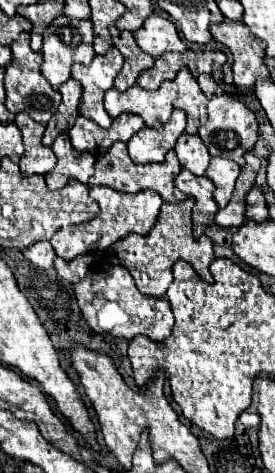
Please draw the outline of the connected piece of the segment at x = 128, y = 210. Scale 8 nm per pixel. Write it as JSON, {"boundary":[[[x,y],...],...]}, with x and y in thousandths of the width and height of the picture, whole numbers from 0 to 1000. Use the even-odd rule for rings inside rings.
{"boundary":[[[349,393],[349,397],[327,397],[327,414],[364,431],[364,448],[327,469],[204,474],[196,478],[196,495],[182,503],[182,516],[204,529],[204,537],[240,550],[276,545],[313,533],[385,529],[473,490],[538,495],[575,465],[582,436],[596,431],[582,410],[567,410],[560,402],[509,402],[495,410],[465,410],[465,406],[422,406],[393,393]]]}

